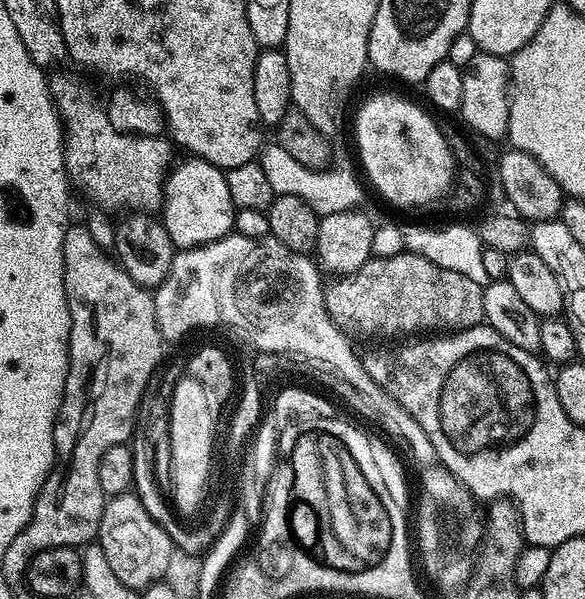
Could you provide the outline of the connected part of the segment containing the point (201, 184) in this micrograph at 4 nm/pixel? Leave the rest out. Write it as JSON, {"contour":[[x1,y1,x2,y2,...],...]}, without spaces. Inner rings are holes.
{"contour":[[188,156,185,159,185,162,177,161,164,180,162,221,172,245,177,248,205,246,233,233,238,209,231,200,225,171,204,158]]}

